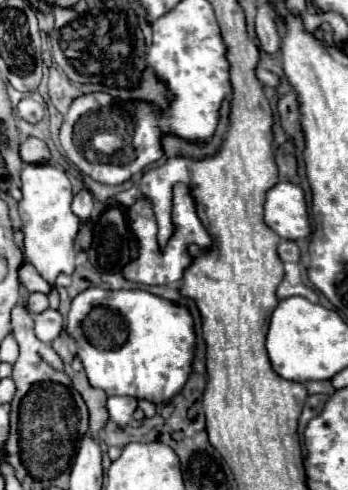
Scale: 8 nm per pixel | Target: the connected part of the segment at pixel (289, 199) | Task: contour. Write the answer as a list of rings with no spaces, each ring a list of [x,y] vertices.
[[[277,183],[267,191],[265,223],[283,239],[303,239],[311,233],[305,195],[295,183]]]

